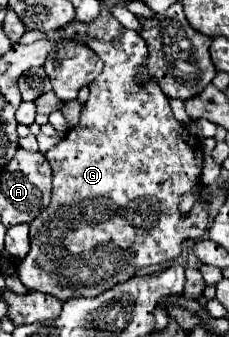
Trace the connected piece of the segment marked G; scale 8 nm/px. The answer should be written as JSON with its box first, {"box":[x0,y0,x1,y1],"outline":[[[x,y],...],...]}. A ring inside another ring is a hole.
{"box":[17,30,209,302],"outline":[[[127,30],[127,32],[121,34],[121,38],[117,38],[117,42],[111,42],[109,46],[105,46],[103,42],[91,42],[89,46],[93,46],[93,50],[97,52],[97,56],[105,62],[105,66],[103,66],[103,72],[89,84],[89,92],[91,94],[89,94],[89,100],[85,102],[85,106],[81,110],[79,124],[75,128],[71,128],[67,132],[67,136],[45,154],[45,158],[47,158],[47,162],[51,164],[51,170],[53,170],[51,204],[49,204],[49,208],[45,212],[41,212],[29,224],[31,226],[31,250],[29,250],[29,254],[17,266],[17,274],[19,274],[21,282],[27,286],[27,290],[47,292],[47,294],[59,298],[61,302],[67,302],[69,298],[75,298],[75,296],[97,296],[97,294],[103,294],[105,290],[111,290],[113,286],[123,284],[129,278],[133,278],[135,272],[141,270],[141,268],[175,260],[181,254],[181,244],[185,240],[189,240],[189,238],[201,238],[205,234],[205,230],[207,230],[207,224],[209,224],[209,198],[207,198],[207,192],[205,190],[199,190],[199,184],[201,184],[201,168],[203,168],[201,140],[195,134],[191,134],[185,124],[181,124],[179,120],[175,120],[175,116],[173,116],[173,112],[169,108],[169,100],[161,92],[159,82],[155,78],[139,80],[141,68],[145,68],[147,66],[145,62],[149,60],[149,50],[147,50],[145,40],[137,32]],[[195,190],[197,190],[197,202],[193,204],[193,210],[187,216],[183,216],[181,210],[179,210],[181,198],[185,194],[195,192]]]}

